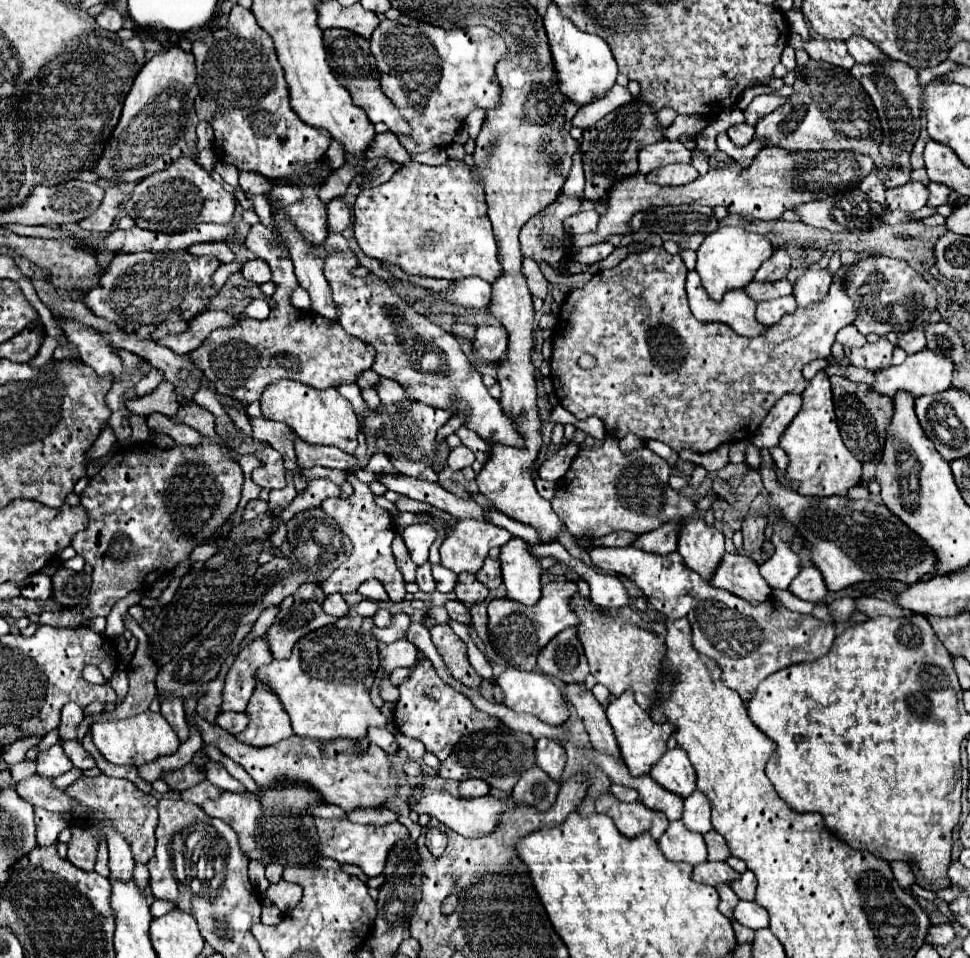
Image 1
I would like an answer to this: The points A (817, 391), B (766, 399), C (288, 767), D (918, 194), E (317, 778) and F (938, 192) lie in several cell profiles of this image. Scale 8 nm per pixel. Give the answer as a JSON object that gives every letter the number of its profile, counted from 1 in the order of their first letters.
{"A":1,"B":2,"C":3,"D":4,"E":3,"F":5}

